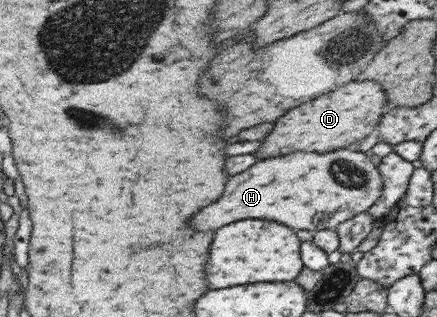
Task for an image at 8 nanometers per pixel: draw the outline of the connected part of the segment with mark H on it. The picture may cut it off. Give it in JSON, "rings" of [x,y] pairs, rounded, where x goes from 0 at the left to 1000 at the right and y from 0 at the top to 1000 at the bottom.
{"rings":[[[789,467],[748,483],[748,489],[670,483],[657,495],[588,514],[574,533],[565,533],[565,546],[547,546],[547,552],[529,558],[510,621],[501,634],[483,640],[478,653],[469,653],[465,666],[455,666],[437,691],[437,722],[497,729],[524,703],[556,697],[556,691],[620,691],[620,697],[638,697],[657,716],[698,722],[716,738],[739,729],[739,722],[767,726],[778,703],[854,653],[863,640],[863,628],[876,615],[879,596],[881,577],[876,577],[872,533],[849,514],[844,489],[835,489],[835,479]]]}

